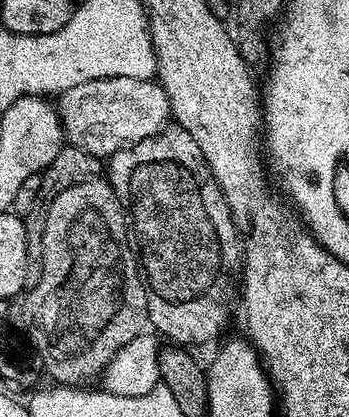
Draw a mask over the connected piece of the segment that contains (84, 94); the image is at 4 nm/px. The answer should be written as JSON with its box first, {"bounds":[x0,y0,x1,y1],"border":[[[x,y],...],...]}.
{"bounds":[56,76,172,160],"border":[[[128,76],[88,80],[88,84],[76,84],[76,88],[68,88],[57,95],[56,109],[62,122],[65,141],[69,145],[84,148],[84,152],[96,155],[99,160],[109,159],[111,154],[126,146],[156,136],[166,129],[172,118],[170,98],[157,80],[136,80]]]}

